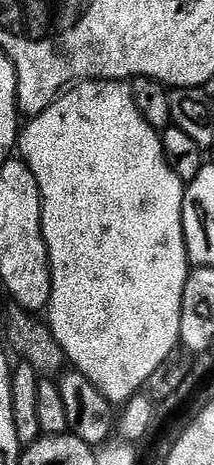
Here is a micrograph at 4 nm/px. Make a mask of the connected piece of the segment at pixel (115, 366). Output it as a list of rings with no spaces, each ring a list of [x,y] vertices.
[[[86,80],[74,85],[68,92],[62,93],[61,97],[52,102],[39,117],[24,123],[19,134],[19,154],[31,168],[41,193],[43,236],[49,249],[49,267],[53,277],[47,325],[53,331],[55,340],[59,340],[72,369],[87,380],[91,380],[91,384],[95,384],[95,388],[99,388],[99,392],[103,392],[103,396],[110,402],[125,404],[130,399],[136,399],[148,387],[153,373],[164,362],[174,357],[173,349],[178,349],[181,341],[183,292],[187,288],[187,280],[191,273],[183,232],[183,200],[186,183],[181,182],[179,176],[175,176],[175,172],[169,167],[159,131],[151,128],[147,120],[143,120],[143,112],[139,112],[135,104],[132,85],[121,80]]]

